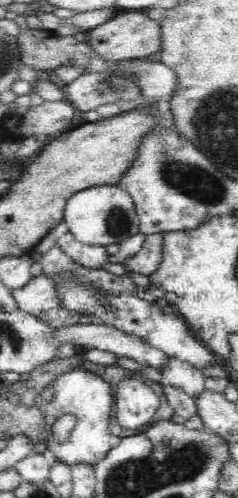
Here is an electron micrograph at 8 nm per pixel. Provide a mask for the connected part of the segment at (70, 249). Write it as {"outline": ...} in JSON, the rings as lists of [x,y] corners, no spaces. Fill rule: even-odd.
{"outline":[[[71,232],[61,236],[56,244],[62,249],[62,252],[73,258],[73,261],[81,267],[100,269],[101,266],[109,263],[110,255],[105,246],[83,245],[72,237]]]}

